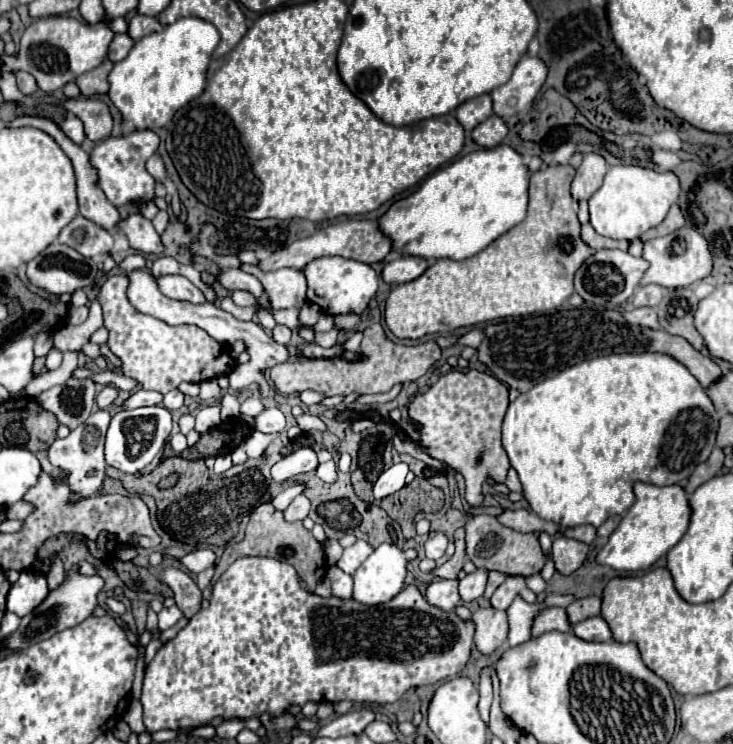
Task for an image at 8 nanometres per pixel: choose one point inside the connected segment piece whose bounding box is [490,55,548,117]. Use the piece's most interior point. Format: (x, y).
(512, 97)

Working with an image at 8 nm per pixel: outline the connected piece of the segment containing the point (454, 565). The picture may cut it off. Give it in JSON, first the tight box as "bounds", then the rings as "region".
{"bounds":[434,529,466,579],"region":[[[458,529],[454,533],[454,545],[456,545],[454,555],[444,565],[436,567],[434,575],[442,577],[442,579],[456,579],[458,577],[458,571],[462,569],[464,559],[466,559],[466,551],[464,551],[464,529]]]}

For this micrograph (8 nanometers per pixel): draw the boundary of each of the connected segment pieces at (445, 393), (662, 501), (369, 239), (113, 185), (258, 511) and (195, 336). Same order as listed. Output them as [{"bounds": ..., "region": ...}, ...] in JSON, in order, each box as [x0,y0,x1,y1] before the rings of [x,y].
[{"bounds":[408,369,510,507],"region":[[[452,369],[450,373],[440,375],[440,379],[438,379],[426,393],[414,395],[412,401],[410,401],[410,405],[408,405],[408,415],[410,415],[410,419],[416,421],[416,423],[422,427],[422,431],[420,431],[420,445],[422,445],[422,449],[424,449],[426,455],[430,455],[432,459],[438,459],[438,461],[446,463],[448,467],[452,467],[456,473],[462,473],[462,477],[464,477],[464,481],[466,481],[466,501],[468,501],[472,507],[478,507],[478,505],[482,503],[482,493],[480,493],[480,491],[482,491],[484,481],[488,481],[488,479],[494,479],[494,481],[498,481],[498,483],[506,481],[506,473],[508,473],[508,469],[510,469],[510,463],[508,463],[508,455],[506,455],[506,451],[504,451],[504,447],[502,447],[502,443],[500,443],[500,425],[502,425],[502,419],[504,419],[506,409],[508,409],[508,387],[506,387],[502,381],[498,381],[494,375],[488,375],[488,373],[482,373],[482,371],[476,371],[476,369],[468,369],[468,371]]]},{"bounds":[596,483,692,571],"region":[[[636,483],[634,485],[636,503],[628,509],[616,531],[610,535],[608,543],[598,553],[596,561],[608,565],[618,571],[642,571],[654,565],[662,555],[666,555],[686,533],[692,507],[684,487],[680,485],[650,485],[650,483]]]},{"bounds":[258,219,390,271],"region":[[[350,219],[350,221],[342,221],[336,225],[324,227],[318,233],[314,233],[312,237],[298,239],[292,245],[274,251],[268,259],[258,261],[258,267],[262,271],[274,271],[274,269],[282,269],[282,267],[292,267],[292,269],[302,271],[308,261],[312,261],[316,257],[324,257],[324,255],[340,255],[340,257],[348,257],[348,259],[356,259],[356,261],[364,261],[364,263],[376,263],[376,261],[382,261],[388,253],[390,253],[390,239],[386,239],[382,235],[376,221]]]},{"bounds":[90,129,158,205],"region":[[[150,129],[136,131],[126,137],[108,137],[100,141],[94,151],[90,153],[92,165],[98,169],[100,175],[100,187],[104,189],[108,201],[112,205],[124,205],[130,201],[140,201],[140,199],[152,199],[154,197],[154,177],[144,169],[144,163],[148,157],[152,157],[158,149],[158,135]]]},{"bounds":[216,503,324,593],"region":[[[262,503],[260,507],[256,507],[250,515],[250,521],[248,521],[248,527],[246,527],[246,535],[240,543],[234,543],[230,547],[226,547],[220,563],[216,565],[216,577],[220,577],[228,565],[238,559],[238,557],[272,557],[272,559],[278,559],[282,563],[288,563],[292,565],[300,579],[304,581],[306,589],[312,593],[316,589],[316,585],[322,581],[324,575],[318,575],[316,573],[316,553],[324,553],[324,547],[322,543],[318,543],[314,539],[314,535],[302,525],[302,521],[294,521],[294,523],[288,523],[282,515],[282,511],[274,509],[272,503]]]},{"bounds":[98,275,234,395],"region":[[[110,275],[98,291],[98,301],[104,311],[104,327],[110,331],[108,347],[122,361],[122,373],[126,377],[136,379],[144,389],[154,389],[164,395],[182,381],[200,383],[204,379],[232,371],[234,359],[230,357],[226,345],[220,345],[216,339],[208,337],[208,333],[196,329],[194,325],[172,327],[152,315],[140,313],[130,303],[126,289],[126,275]]]}]

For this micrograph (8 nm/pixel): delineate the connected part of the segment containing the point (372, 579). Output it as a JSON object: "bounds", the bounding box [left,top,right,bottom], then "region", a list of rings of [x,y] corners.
{"bounds":[354,543,414,605],"region":[[[382,543],[354,573],[354,599],[364,605],[390,601],[402,589],[406,563],[414,555],[414,549],[402,551],[394,543]]]}

